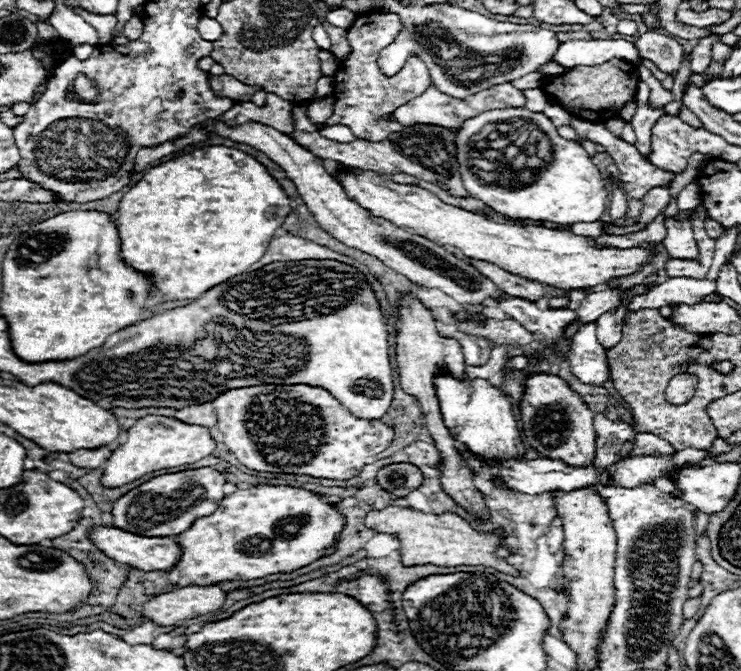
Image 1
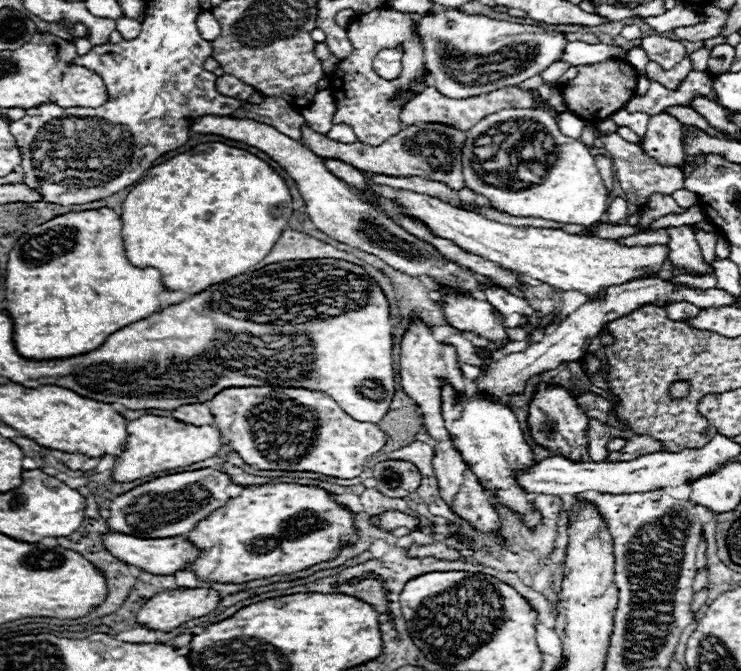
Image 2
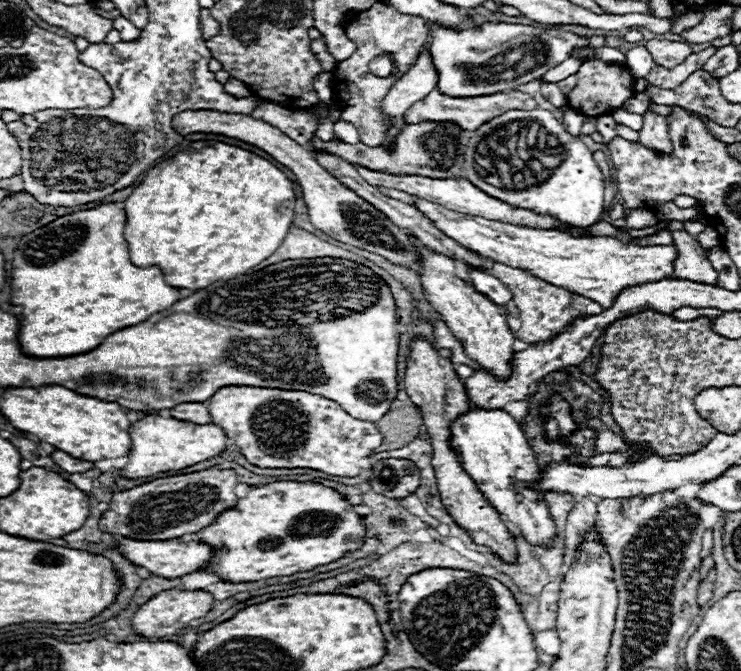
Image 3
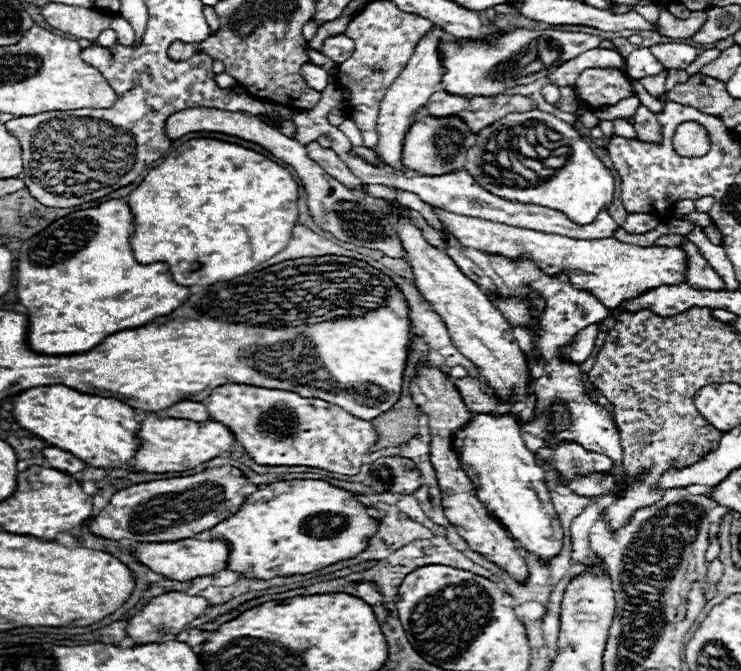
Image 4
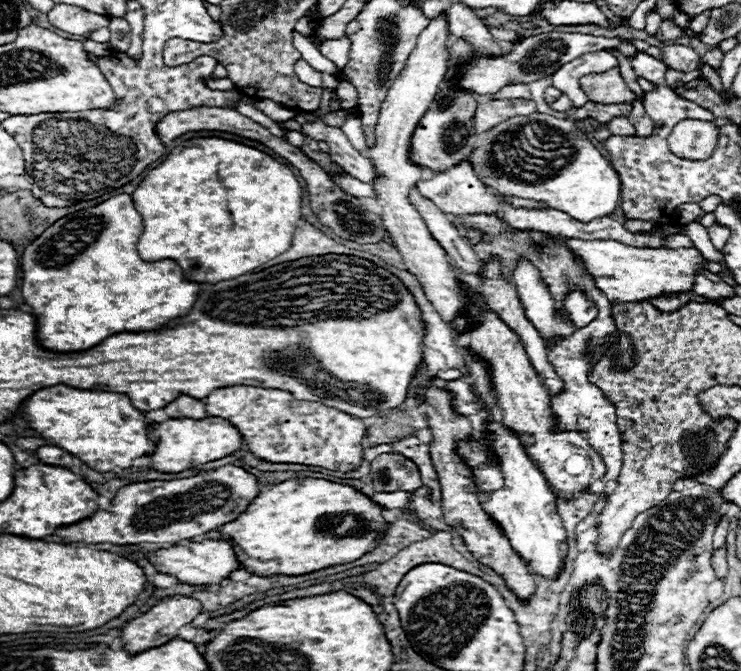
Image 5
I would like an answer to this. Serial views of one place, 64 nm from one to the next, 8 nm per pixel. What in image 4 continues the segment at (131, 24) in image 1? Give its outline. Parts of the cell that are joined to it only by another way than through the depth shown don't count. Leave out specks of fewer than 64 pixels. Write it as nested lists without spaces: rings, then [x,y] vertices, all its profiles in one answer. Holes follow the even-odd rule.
[[[114,16],[110,28],[116,30],[116,44],[132,46],[132,42],[134,42],[134,30],[130,28],[130,24],[122,16]]]

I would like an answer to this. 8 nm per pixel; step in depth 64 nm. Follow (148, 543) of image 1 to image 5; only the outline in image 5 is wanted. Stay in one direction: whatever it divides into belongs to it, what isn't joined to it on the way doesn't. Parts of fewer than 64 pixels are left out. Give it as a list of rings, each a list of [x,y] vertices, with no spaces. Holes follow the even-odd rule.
[[[204,540],[204,542],[190,542],[188,546],[172,546],[172,548],[158,548],[148,552],[150,562],[156,566],[158,572],[176,576],[184,584],[196,586],[212,586],[220,584],[220,580],[228,578],[234,570],[240,570],[242,564],[238,562],[232,546],[224,540]]]

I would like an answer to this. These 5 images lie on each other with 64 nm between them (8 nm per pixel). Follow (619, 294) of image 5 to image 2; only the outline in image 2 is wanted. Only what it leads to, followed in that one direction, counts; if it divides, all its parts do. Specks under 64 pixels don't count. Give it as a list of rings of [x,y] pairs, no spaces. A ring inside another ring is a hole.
[[[368,182],[378,194],[394,198],[402,204],[404,212],[428,224],[428,228],[442,238],[452,240],[456,246],[484,256],[500,268],[520,272],[524,276],[536,278],[560,290],[578,290],[586,296],[604,296],[610,286],[620,286],[642,278],[644,274],[660,272],[670,250],[666,246],[624,246],[618,240],[596,238],[596,236],[574,236],[552,228],[532,228],[532,226],[508,226],[488,220],[480,214],[452,208],[426,194],[416,194],[408,190],[394,190],[388,186],[376,186]]]

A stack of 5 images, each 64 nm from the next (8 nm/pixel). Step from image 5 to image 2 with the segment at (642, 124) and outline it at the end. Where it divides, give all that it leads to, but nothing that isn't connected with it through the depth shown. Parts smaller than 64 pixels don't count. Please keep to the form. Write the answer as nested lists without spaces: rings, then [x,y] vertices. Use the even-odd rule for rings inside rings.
[[[664,112],[650,116],[646,136],[640,144],[660,164],[680,166],[686,156],[680,144],[680,138],[682,138],[680,130],[682,130],[682,124],[674,116],[668,116]]]

